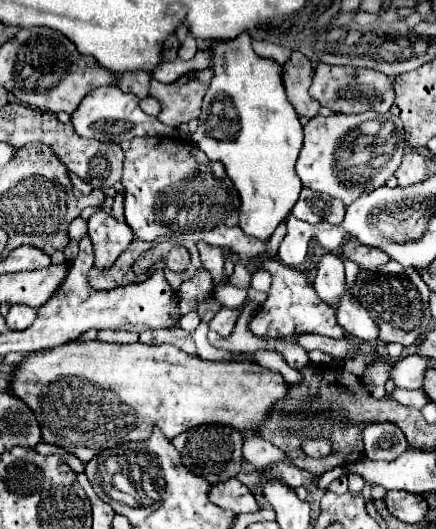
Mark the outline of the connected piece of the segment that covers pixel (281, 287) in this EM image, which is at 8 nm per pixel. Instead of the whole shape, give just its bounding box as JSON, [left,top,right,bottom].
[249,258,345,338]

